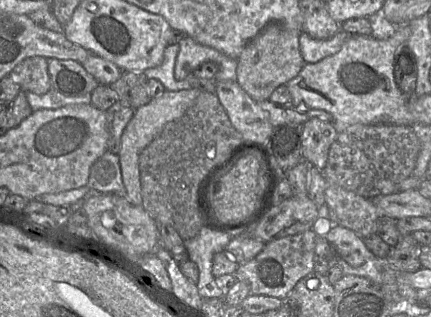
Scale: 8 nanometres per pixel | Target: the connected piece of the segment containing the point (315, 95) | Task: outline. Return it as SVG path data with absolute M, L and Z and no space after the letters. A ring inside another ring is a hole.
M409 23L397 26L399 29L386 39L351 35L336 54L316 63L305 63L300 73L286 83L292 96L292 105L328 112L338 133L352 125L413 126L409 98L401 92L394 79L395 52L406 45L410 27Z

